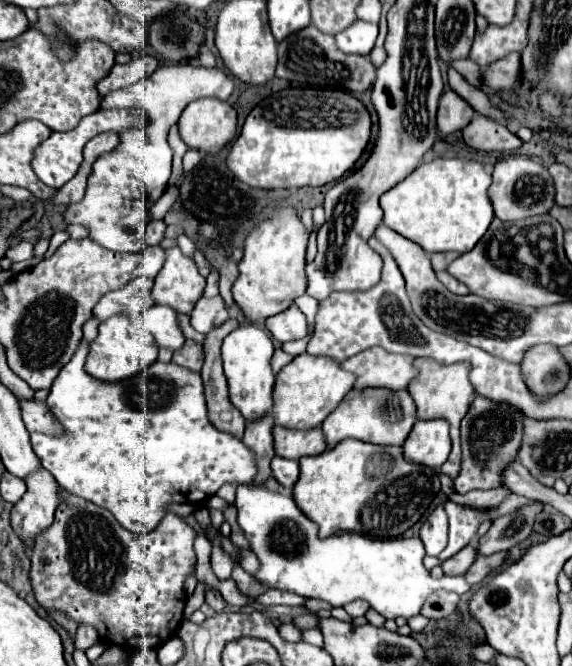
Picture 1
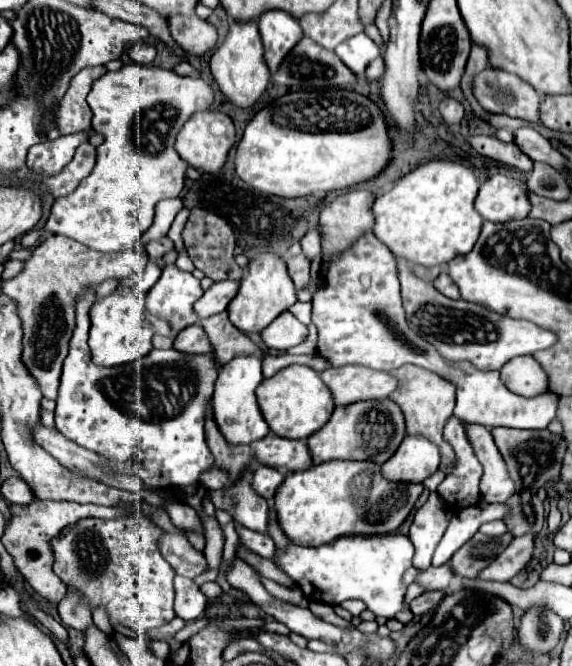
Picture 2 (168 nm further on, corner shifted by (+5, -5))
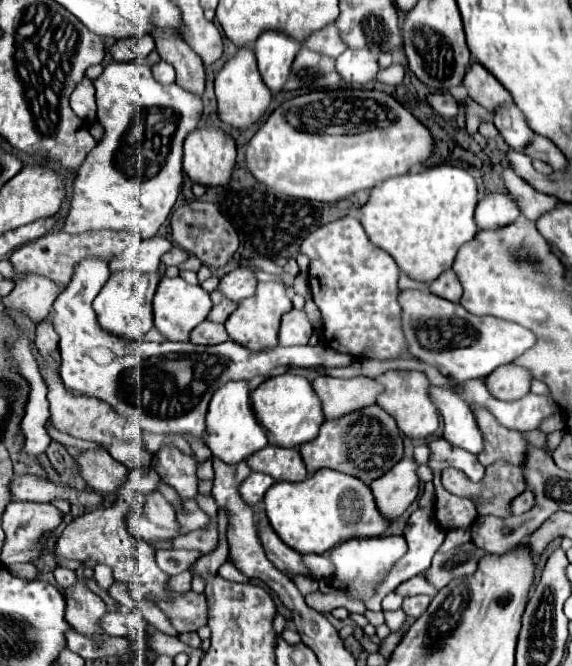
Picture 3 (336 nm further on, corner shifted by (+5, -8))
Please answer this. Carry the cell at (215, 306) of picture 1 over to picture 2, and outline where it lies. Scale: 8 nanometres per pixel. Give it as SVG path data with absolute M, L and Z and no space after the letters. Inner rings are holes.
M220 280L220 282L214 282L206 292L204 296L194 304L194 310L200 318L208 318L212 314L218 314L218 312L224 312L230 304L230 300L236 296L238 292L238 280Z

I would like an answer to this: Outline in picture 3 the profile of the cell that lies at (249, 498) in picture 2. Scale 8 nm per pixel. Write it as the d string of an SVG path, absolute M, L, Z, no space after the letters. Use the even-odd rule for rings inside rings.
M258 513L258 537L260 543L266 551L266 557L280 569L286 571L288 575L292 573L308 573L302 565L302 557L298 551L294 551L292 547L288 547L278 535L276 531L270 527L268 519L264 513Z

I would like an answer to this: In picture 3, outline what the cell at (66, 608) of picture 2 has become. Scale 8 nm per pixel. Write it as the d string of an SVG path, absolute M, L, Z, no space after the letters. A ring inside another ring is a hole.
M56 567L54 569L54 577L56 577L56 581L58 581L58 585L62 589L72 589L78 583L76 573L70 571L70 569L66 569L66 567Z

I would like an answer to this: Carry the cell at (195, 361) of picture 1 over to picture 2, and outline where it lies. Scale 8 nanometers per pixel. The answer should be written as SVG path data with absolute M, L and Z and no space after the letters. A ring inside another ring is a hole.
M194 324L194 326L184 328L176 336L174 348L178 348L180 352L186 352L186 354L206 354L206 352L210 352L210 340L208 340L206 332L202 332L202 326Z

